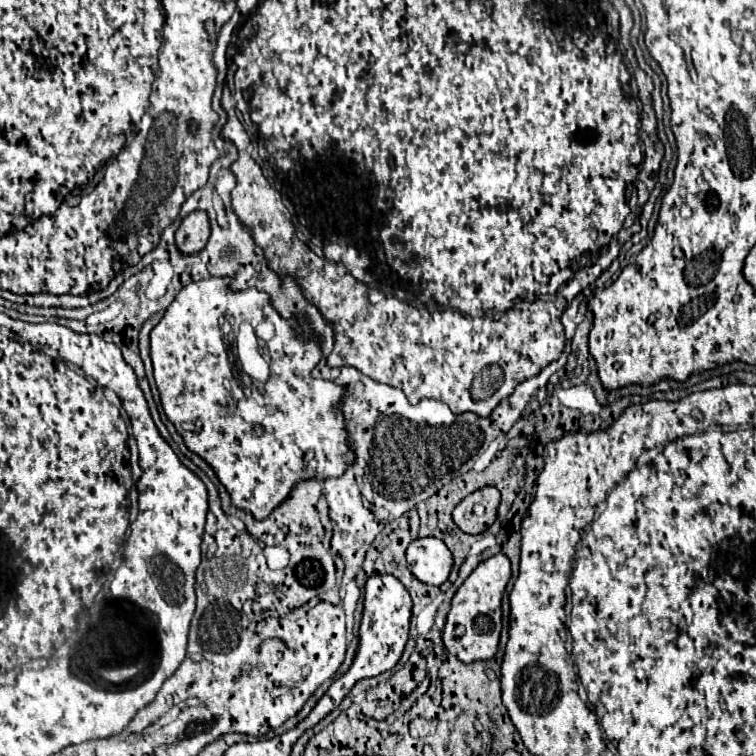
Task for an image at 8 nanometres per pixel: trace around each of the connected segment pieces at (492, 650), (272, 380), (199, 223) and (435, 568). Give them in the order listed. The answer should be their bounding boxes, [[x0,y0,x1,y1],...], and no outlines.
[[443,553,511,663],[149,277,355,519],[175,211,209,253],[407,537,453,585]]

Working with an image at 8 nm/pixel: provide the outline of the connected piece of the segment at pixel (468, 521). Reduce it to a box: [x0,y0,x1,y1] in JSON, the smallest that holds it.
[453,487,501,533]

